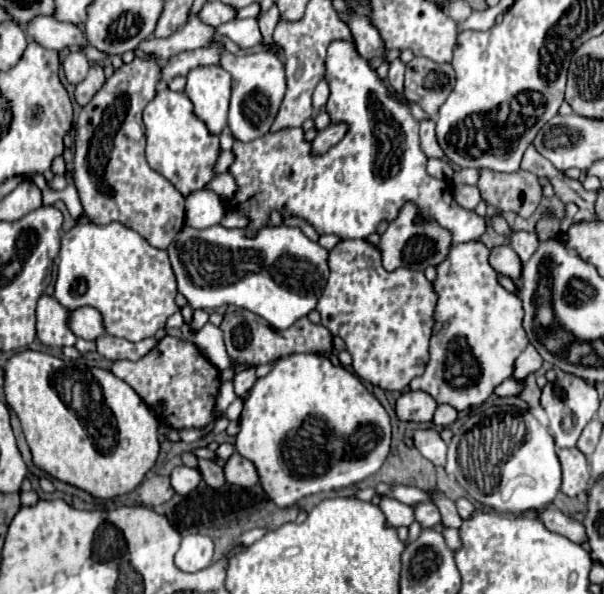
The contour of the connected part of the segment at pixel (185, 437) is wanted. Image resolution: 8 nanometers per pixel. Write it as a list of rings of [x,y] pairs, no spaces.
[[[209,423],[207,427],[201,427],[201,429],[179,429],[181,441],[187,441],[187,443],[191,443],[191,441],[197,441],[201,435],[209,433],[209,431],[213,429],[213,425],[215,425],[215,423]]]

